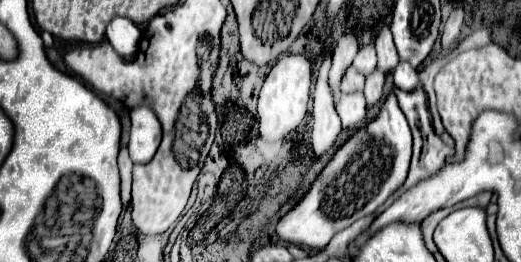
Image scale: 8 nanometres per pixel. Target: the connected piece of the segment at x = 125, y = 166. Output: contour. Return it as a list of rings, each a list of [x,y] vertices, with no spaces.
[[[121,147],[121,151],[119,151],[119,171],[121,171],[121,199],[123,199],[125,207],[131,201],[131,167],[133,167],[133,163],[129,159],[127,147]]]

